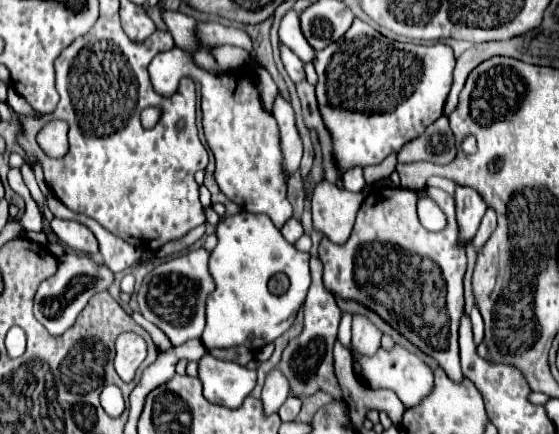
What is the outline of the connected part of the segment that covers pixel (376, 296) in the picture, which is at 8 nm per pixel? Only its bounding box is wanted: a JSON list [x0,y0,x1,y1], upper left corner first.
[320,183,466,381]

